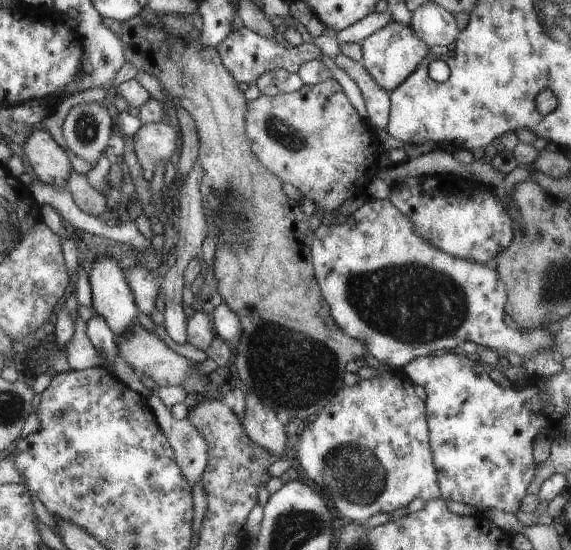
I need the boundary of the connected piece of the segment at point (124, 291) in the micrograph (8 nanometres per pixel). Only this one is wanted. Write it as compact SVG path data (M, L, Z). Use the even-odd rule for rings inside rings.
M101 255L91 264L88 283L90 284L92 296L91 306L95 310L95 314L105 320L105 324L111 330L113 337L126 335L131 330L131 326L137 323L137 309L134 303L134 296L126 281L125 271L122 271L117 266L115 260Z

